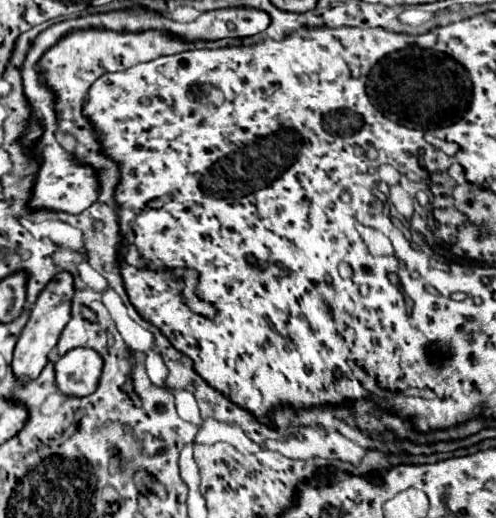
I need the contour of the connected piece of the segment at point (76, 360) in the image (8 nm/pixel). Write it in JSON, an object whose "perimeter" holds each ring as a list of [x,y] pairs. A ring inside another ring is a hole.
{"perimeter":[[[89,347],[71,349],[55,365],[57,387],[63,395],[85,397],[97,389],[103,371],[103,357]]]}

